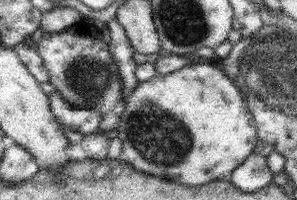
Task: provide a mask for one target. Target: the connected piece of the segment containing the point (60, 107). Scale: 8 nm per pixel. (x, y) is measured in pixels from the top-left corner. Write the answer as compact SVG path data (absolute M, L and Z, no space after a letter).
M57 91L50 95L50 103L56 118L71 131L84 137L100 132L101 114L96 111L76 108Z

